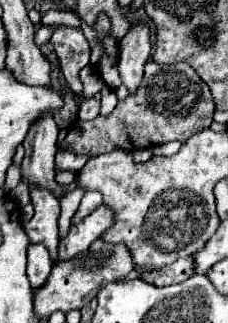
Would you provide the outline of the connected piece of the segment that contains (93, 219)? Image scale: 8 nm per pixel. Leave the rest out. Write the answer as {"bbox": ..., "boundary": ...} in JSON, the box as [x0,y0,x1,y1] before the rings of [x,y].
{"bbox":[58,203,114,261],"boundary":[[[102,203],[88,217],[84,217],[84,221],[70,225],[68,235],[58,245],[60,261],[68,261],[78,253],[86,251],[98,237],[102,237],[104,231],[108,231],[108,227],[112,227],[112,223],[114,223],[112,207]]]}

